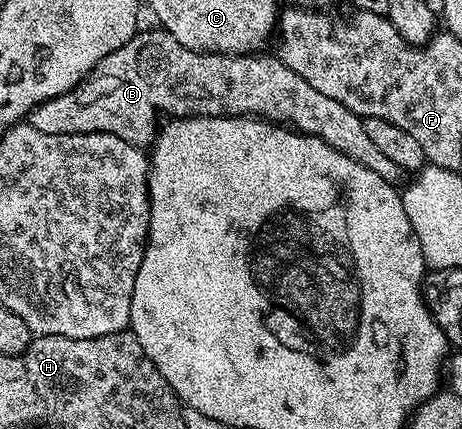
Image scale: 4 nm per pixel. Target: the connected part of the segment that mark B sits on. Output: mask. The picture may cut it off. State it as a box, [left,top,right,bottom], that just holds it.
[27,31,403,182]

